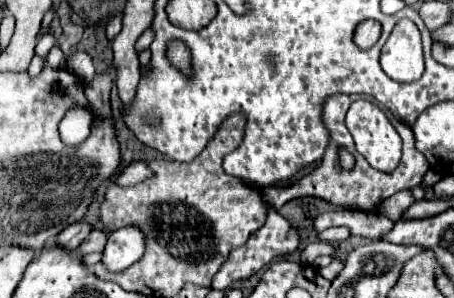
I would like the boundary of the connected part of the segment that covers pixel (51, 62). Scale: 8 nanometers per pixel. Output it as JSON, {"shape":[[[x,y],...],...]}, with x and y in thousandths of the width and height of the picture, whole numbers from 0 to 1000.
{"shape":[[[121,151],[121,158],[104,178],[104,218],[117,225],[117,232],[134,232],[139,211],[143,211],[143,185],[139,185],[139,171],[130,164],[130,151]]]}

